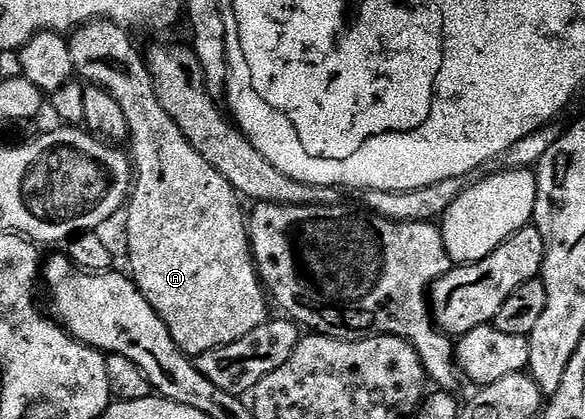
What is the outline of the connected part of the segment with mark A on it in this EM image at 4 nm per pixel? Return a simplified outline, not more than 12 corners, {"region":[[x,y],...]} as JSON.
{"region":[[132,35],[68,37],[123,110],[133,283],[186,356],[267,319],[242,197]]}

